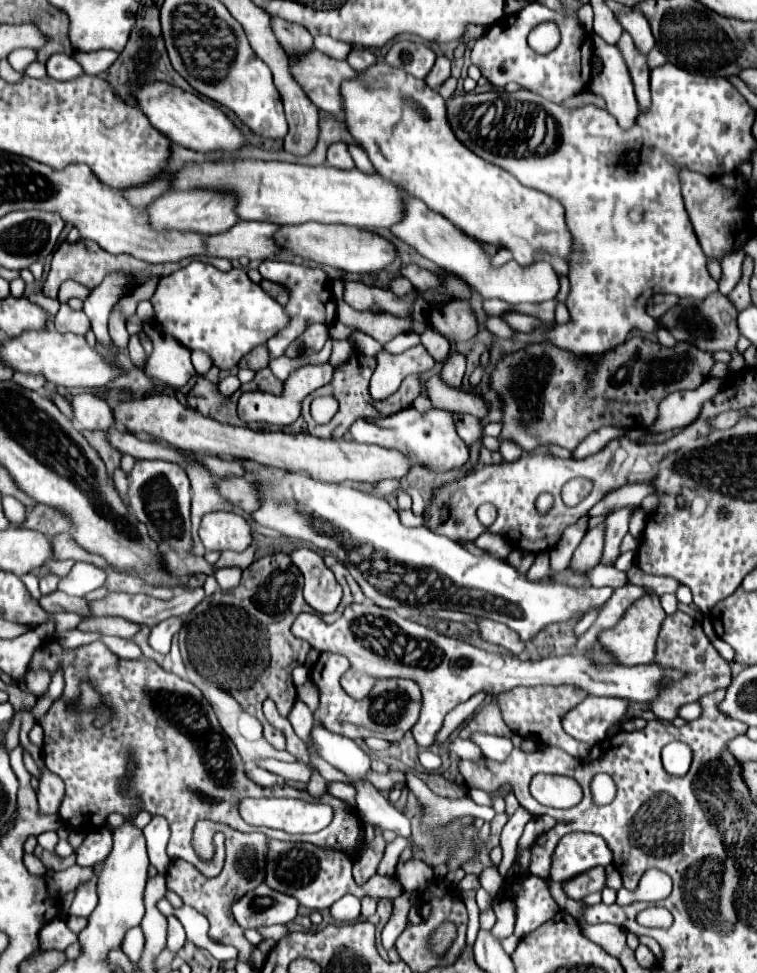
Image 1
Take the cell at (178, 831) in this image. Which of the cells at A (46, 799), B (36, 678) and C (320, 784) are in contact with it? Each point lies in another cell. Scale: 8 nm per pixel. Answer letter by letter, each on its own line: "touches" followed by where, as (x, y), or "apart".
A: touches (63, 786)
B: touches (41, 668)
C: touches (309, 794)

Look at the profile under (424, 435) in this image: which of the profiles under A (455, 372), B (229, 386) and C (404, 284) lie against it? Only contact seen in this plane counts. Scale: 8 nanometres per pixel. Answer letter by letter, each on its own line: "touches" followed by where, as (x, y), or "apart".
A: apart
B: apart
C: apart

